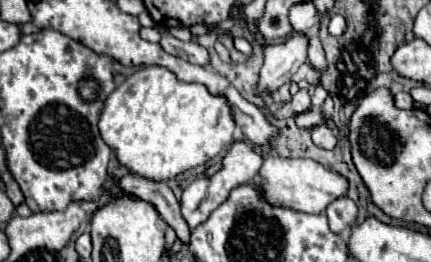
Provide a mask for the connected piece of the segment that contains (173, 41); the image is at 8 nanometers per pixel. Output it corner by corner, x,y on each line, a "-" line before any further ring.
162,30
160,46
168,54
172,54
176,58
182,58
182,60
186,60
190,64
198,64
198,66
208,66
210,64
210,56
208,56
206,48
202,48
196,42
182,42
182,40
170,36
166,30

